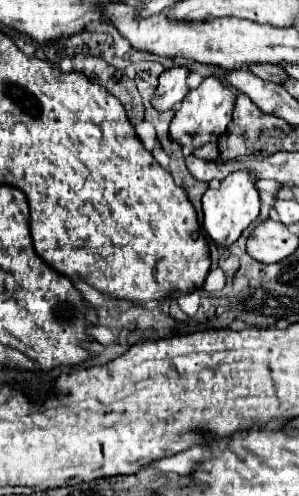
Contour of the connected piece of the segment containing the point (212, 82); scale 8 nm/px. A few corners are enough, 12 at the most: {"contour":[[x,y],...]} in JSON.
{"contour":[[205,77],[177,105],[171,141],[217,143],[237,93]]}

